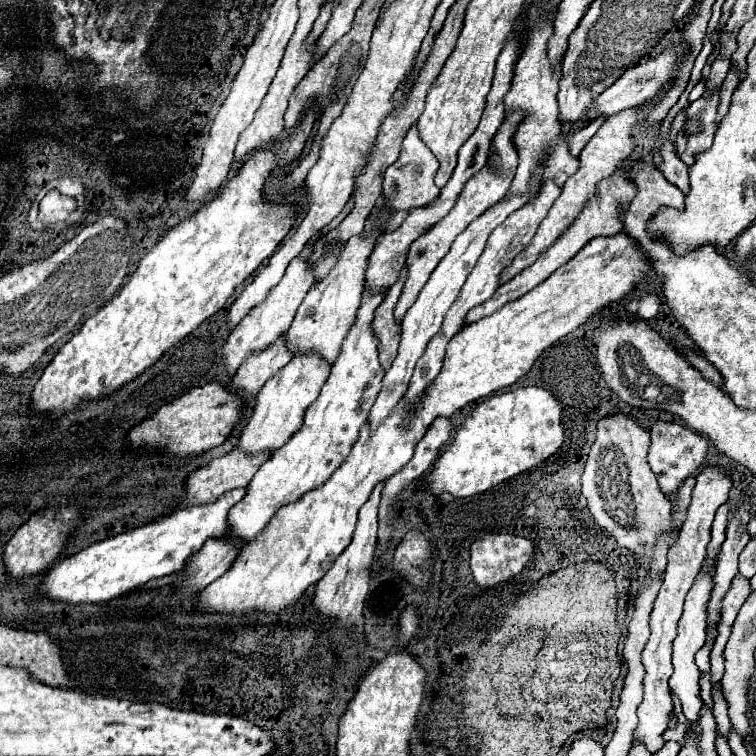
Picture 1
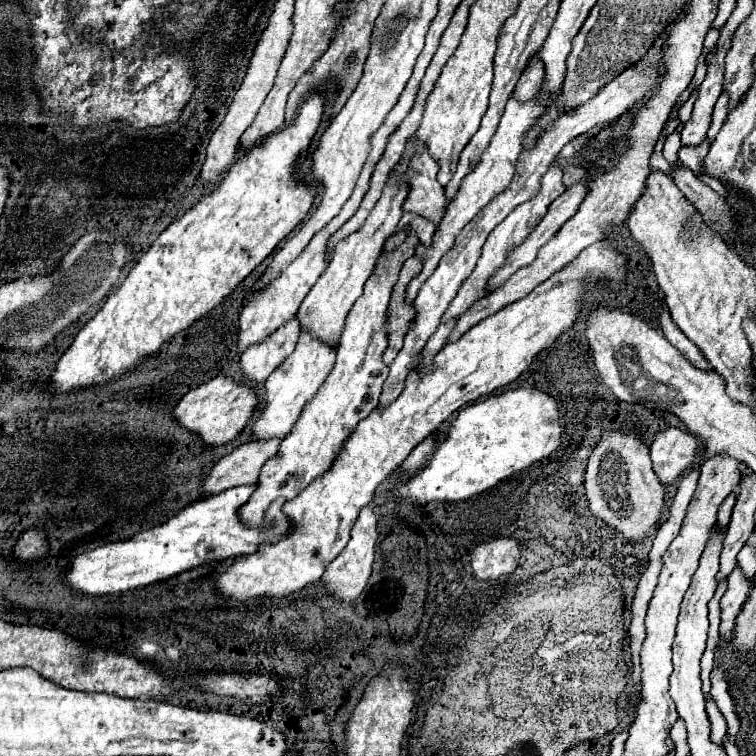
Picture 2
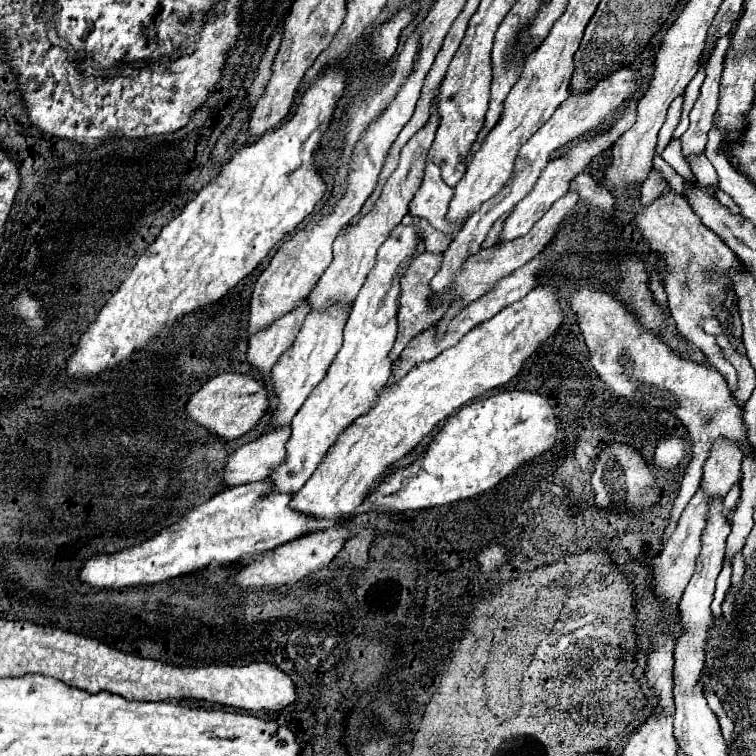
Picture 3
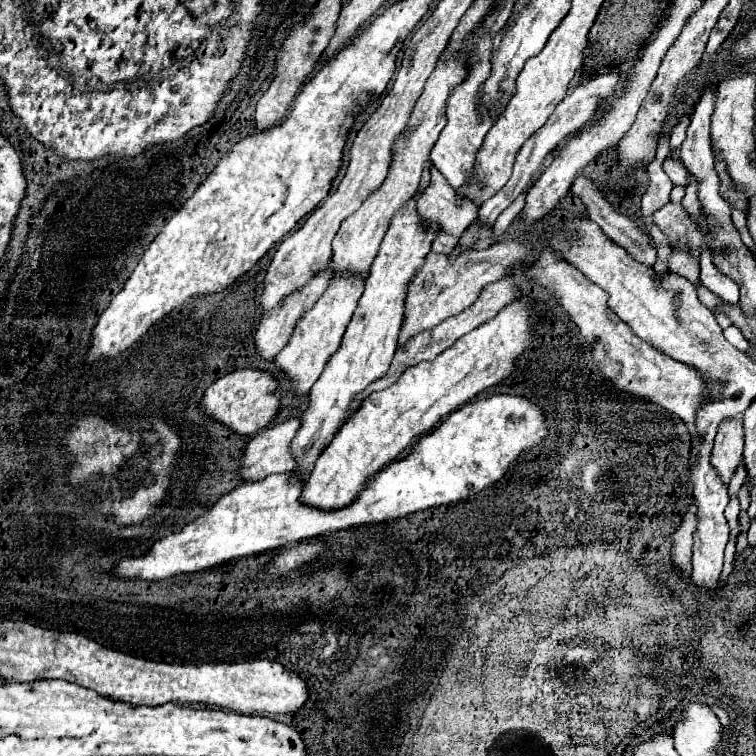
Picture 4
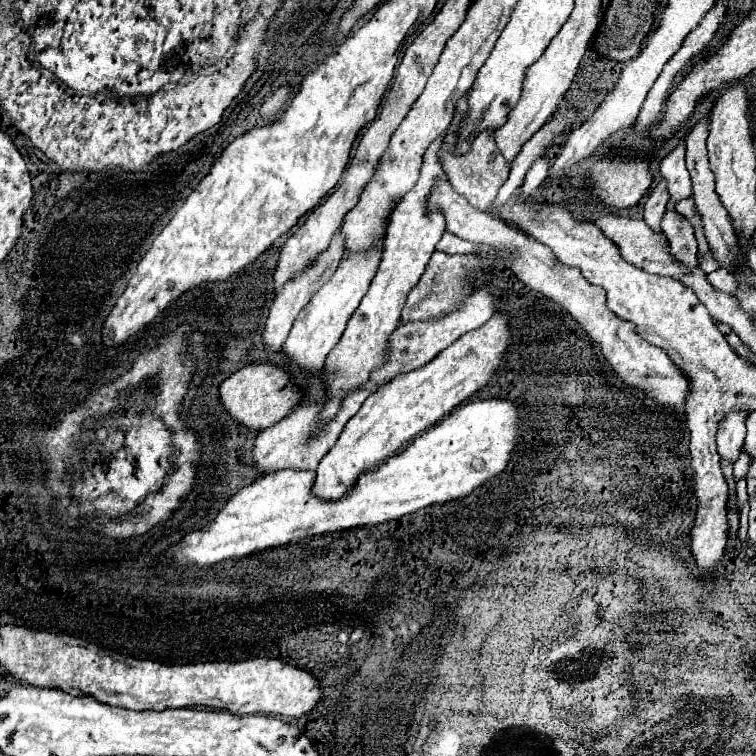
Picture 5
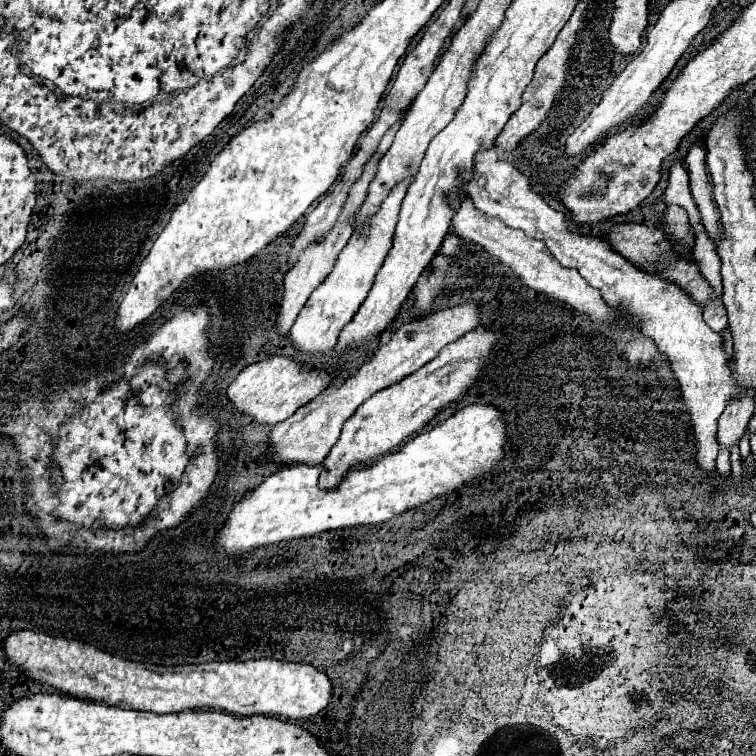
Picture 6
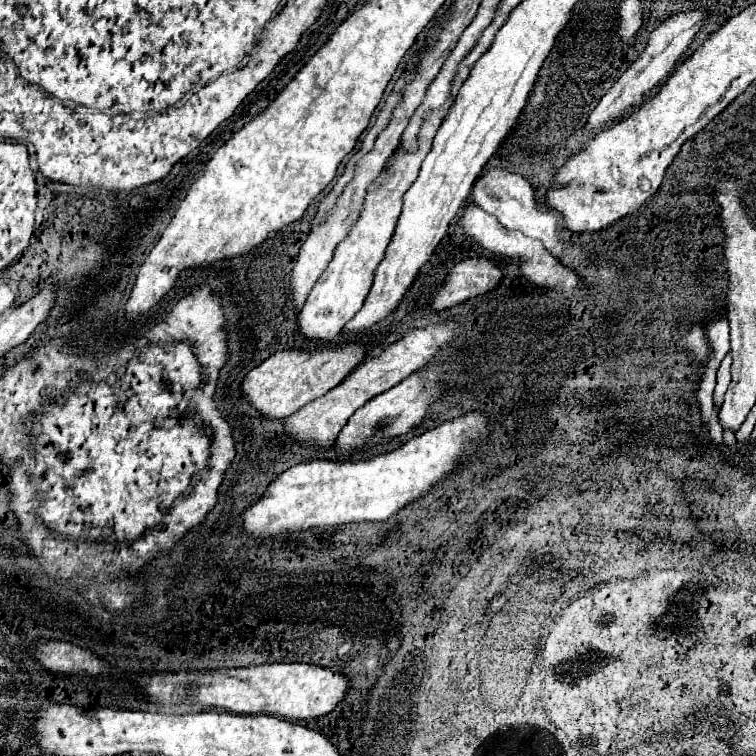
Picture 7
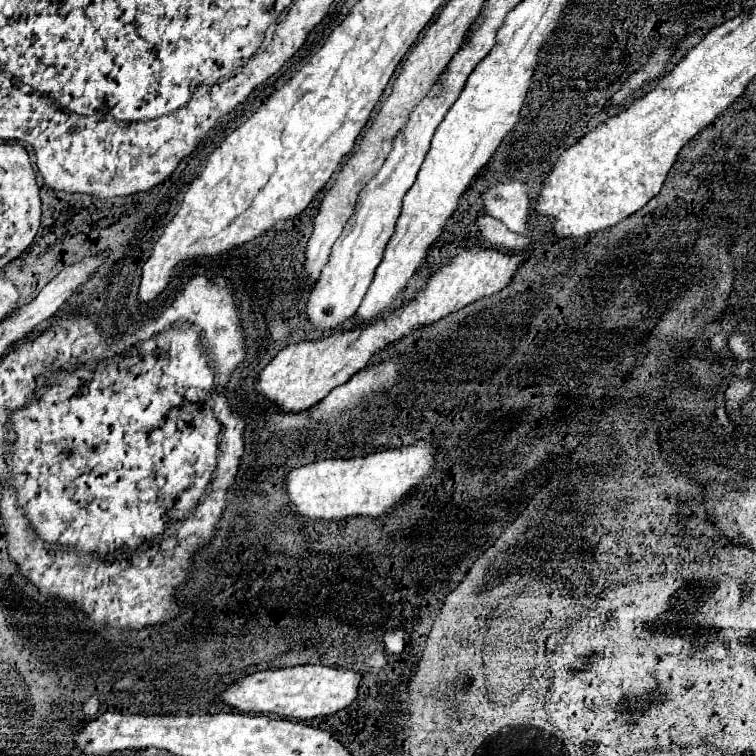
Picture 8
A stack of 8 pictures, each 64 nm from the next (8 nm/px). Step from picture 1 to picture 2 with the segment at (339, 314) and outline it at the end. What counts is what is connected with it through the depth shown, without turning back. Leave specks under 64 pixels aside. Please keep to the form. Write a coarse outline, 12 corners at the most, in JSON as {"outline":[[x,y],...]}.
{"outline":[[416,140],[360,230],[304,298],[298,320],[338,342],[346,316],[396,232]]}

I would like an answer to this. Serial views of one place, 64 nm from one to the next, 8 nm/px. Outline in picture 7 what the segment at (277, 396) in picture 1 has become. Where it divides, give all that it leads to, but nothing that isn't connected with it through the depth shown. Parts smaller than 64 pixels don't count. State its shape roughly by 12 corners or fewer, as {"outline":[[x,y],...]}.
{"outline":[[446,108],[420,148],[368,186],[362,212],[298,318],[332,340],[362,308]]}

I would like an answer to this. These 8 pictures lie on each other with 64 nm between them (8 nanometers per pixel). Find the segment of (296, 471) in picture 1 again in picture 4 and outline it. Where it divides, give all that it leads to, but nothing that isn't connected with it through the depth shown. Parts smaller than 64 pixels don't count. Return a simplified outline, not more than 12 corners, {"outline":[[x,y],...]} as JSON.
{"outline":[[416,196],[372,262],[292,440],[310,476],[350,402],[382,378],[440,224]]}

